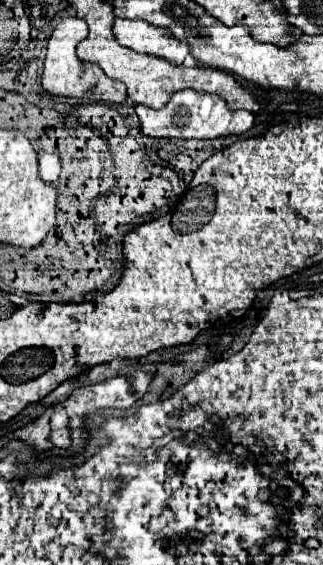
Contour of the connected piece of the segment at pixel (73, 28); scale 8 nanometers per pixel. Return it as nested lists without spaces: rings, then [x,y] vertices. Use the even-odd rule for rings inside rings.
[[[67,16],[57,24],[57,28],[53,30],[49,44],[47,44],[47,56],[45,56],[45,64],[43,64],[43,76],[41,76],[43,90],[47,90],[47,94],[51,94],[51,96],[73,96],[73,98],[99,100],[99,102],[109,102],[109,104],[125,102],[125,98],[127,98],[125,84],[105,76],[105,72],[99,66],[81,62],[77,58],[75,46],[77,46],[77,42],[87,38],[87,34],[89,32],[87,32],[85,20],[81,20],[77,16]]]

